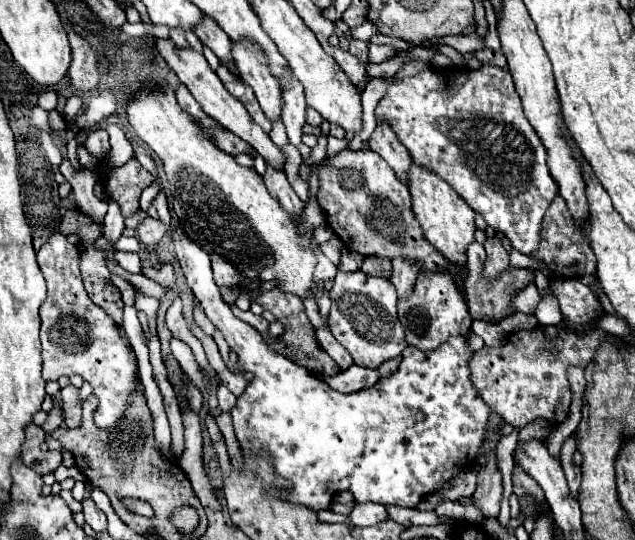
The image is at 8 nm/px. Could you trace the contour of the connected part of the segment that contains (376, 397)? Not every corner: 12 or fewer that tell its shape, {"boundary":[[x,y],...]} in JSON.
{"boundary":[[174,248],[254,374],[232,410],[314,512],[416,508],[478,458],[492,412],[466,338],[408,346],[334,392],[232,314],[210,256]]}

